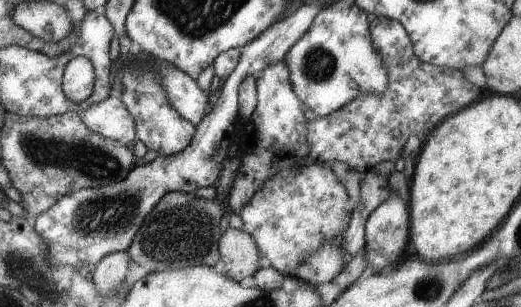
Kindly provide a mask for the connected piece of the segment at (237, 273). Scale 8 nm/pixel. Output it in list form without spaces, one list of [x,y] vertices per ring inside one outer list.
[[[226,229],[219,239],[218,251],[220,260],[215,265],[216,270],[238,283],[254,276],[263,265],[254,235],[241,229]]]

